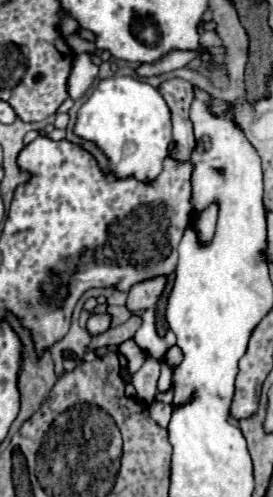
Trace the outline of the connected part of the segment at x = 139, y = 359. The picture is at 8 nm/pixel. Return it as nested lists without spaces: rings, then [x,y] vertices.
[[[128,340],[128,342],[120,344],[118,350],[120,350],[120,354],[126,356],[126,360],[128,360],[128,370],[130,370],[130,374],[134,374],[134,372],[142,366],[146,352],[144,352],[134,340]]]

